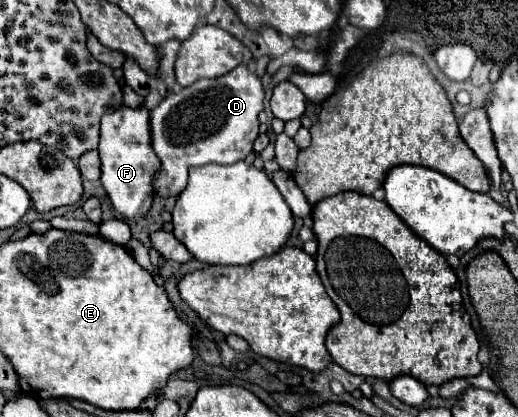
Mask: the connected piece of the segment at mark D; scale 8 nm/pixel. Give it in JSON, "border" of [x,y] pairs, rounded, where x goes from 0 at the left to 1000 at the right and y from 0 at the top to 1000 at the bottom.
{"border":[[[463,156],[444,175],[417,185],[417,189],[386,189],[367,209],[351,209],[344,223],[332,223],[313,237],[305,257],[290,266],[290,338],[293,357],[305,372],[313,405],[297,420],[297,463],[309,472],[344,472],[359,439],[363,439],[363,405],[398,391],[425,391],[448,396],[475,381],[486,367],[490,333],[502,324],[498,314],[498,276],[510,266],[510,209],[502,185],[490,175],[486,161]]]}

